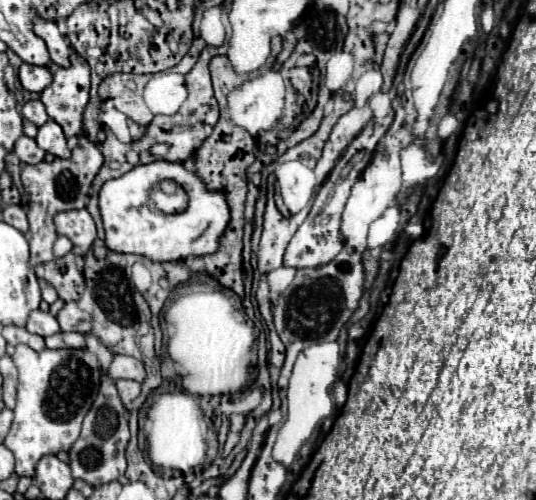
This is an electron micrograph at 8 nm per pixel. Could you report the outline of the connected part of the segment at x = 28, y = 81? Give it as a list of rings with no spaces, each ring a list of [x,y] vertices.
[[[23,63],[19,69],[19,79],[27,91],[41,93],[51,83],[53,71],[51,71],[51,67],[39,67],[39,65],[31,65],[31,63]]]

